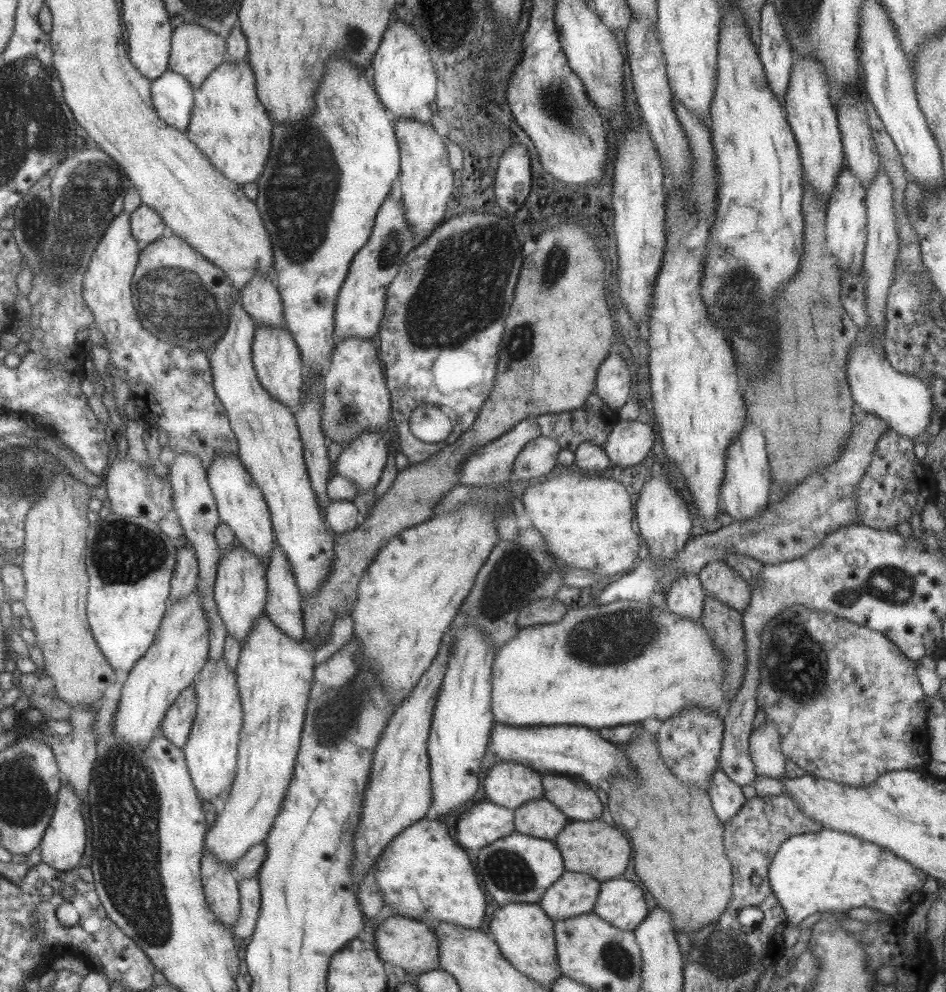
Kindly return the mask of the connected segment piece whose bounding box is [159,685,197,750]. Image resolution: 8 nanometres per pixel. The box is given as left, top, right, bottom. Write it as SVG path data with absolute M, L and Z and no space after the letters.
M191 685L184 688L161 719L159 731L171 745L183 749L195 718L197 701Z

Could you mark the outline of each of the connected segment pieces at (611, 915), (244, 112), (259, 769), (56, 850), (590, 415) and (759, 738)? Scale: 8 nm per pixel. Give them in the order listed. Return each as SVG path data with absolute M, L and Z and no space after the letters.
M607 880L599 887L592 912L619 930L632 931L649 910L639 886L629 880Z
M224 61L206 76L199 88L192 89L193 108L186 138L225 178L238 185L256 180L271 146L272 121L259 104L255 90L255 77L247 61Z
M273 544L266 562L266 604L264 613L254 620L248 635L240 645L239 657L234 670L237 690L242 706L242 725L238 740L236 775L227 797L218 805L218 813L212 826L206 832L204 848L234 868L234 862L243 856L248 848L261 843L266 837L273 817L279 810L284 790L290 781L296 754L299 752L301 726L309 687L313 682L314 658L304 640L302 617L302 596L298 591L291 567L285 553Z
M62 780L50 823L40 840L41 860L58 871L73 869L79 866L85 848L85 838L87 836L85 836L85 820L81 814L81 799L76 795L74 788Z
M594 392L591 393L581 408L566 410L558 413L545 413L534 417L540 434L556 440L559 448L574 451L581 441L589 441L596 445L602 445L613 428L620 420L618 411L610 409Z
M763 721L750 732L748 750L756 776L783 775L786 758L780 750L780 736L775 723Z

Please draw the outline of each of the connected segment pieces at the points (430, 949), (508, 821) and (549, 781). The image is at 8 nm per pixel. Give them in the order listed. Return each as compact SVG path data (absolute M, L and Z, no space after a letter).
M387 917L373 932L373 946L381 963L390 964L392 968L401 968L405 973L419 975L430 970L439 969L439 945L431 927L421 921L399 917Z
M491 802L471 806L457 820L457 842L463 848L483 848L514 831L514 811Z
M546 774L542 777L542 791L542 796L571 820L593 820L601 816L603 806L595 796L598 790L584 784L575 776Z

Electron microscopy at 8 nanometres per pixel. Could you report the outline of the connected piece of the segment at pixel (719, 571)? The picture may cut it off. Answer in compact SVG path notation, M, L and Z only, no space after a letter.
M719 560L708 562L696 575L705 594L711 595L717 602L723 602L723 605L743 614L743 610L751 600L750 586L737 571L738 569L733 569Z

